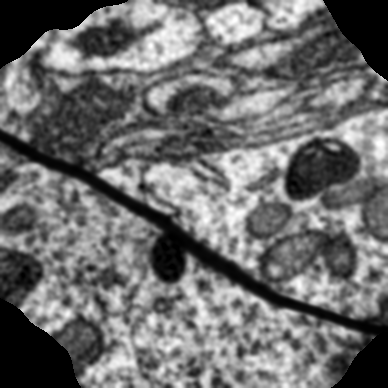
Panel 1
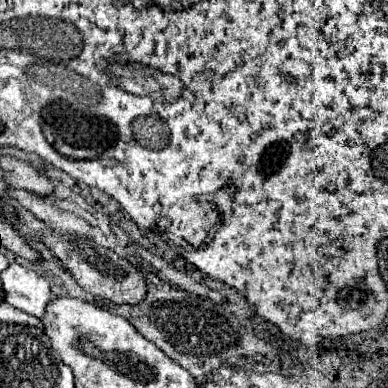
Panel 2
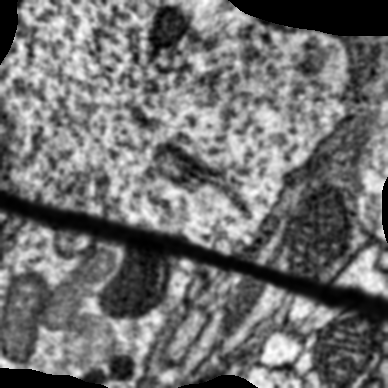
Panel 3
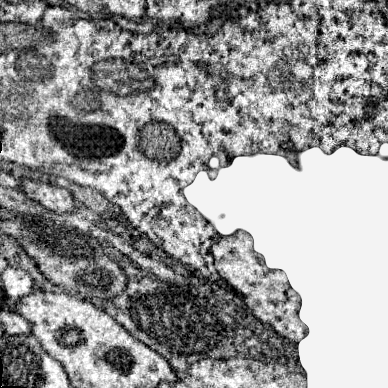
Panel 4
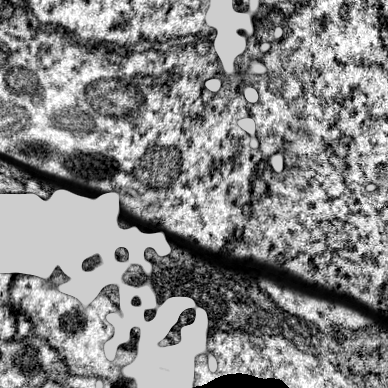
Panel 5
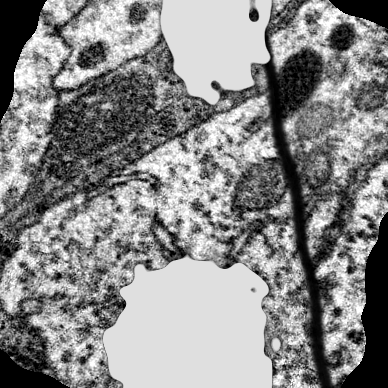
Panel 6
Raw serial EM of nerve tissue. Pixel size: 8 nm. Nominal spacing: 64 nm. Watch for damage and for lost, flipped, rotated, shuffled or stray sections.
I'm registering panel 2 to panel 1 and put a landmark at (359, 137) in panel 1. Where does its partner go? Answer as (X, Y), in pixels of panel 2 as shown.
(24, 120)

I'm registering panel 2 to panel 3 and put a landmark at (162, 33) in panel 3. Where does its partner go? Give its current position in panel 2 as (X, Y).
(384, 159)

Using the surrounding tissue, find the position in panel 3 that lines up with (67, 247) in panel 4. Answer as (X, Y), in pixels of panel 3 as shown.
(246, 306)

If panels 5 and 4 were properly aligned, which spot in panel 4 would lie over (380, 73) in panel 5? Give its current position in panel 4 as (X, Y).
(387, 51)

